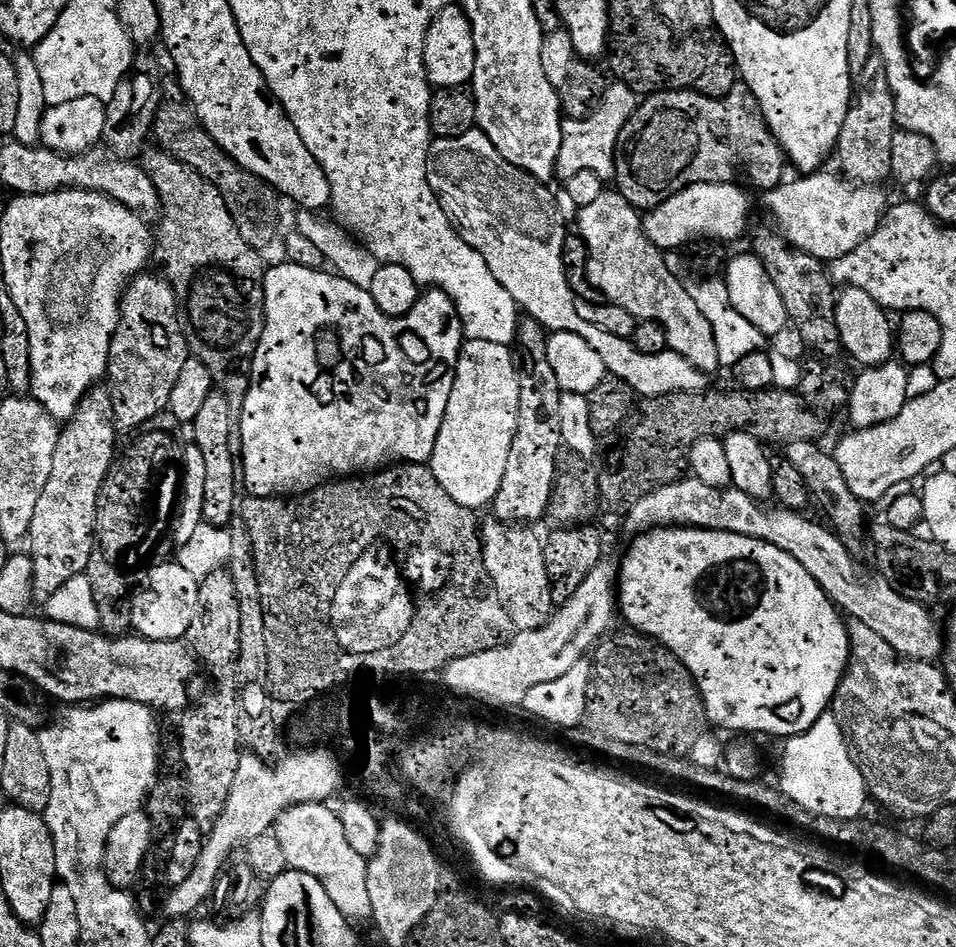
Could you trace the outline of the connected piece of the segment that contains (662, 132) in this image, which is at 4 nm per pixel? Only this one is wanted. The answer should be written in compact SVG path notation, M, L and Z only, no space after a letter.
M740 82L728 93L719 98L699 96L696 92L669 92L657 90L648 100L637 107L636 113L626 122L616 147L615 187L638 210L657 208L674 194L695 184L731 184L741 172L761 193L769 192L785 183L784 168L786 157L784 148L768 129L766 118L748 89Z

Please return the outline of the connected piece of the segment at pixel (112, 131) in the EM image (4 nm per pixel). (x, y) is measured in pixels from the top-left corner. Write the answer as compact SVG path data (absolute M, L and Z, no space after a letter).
M142 54L135 59L136 73L125 77L105 105L107 120L103 130L103 141L109 152L120 160L135 161L139 159L143 155L155 127L156 114L161 103L161 77L150 75L157 72L158 64L148 55L150 54Z

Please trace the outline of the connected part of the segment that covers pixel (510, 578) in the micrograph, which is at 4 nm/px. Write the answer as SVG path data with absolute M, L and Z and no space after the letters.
M490 518L488 521L485 519L482 524L484 561L488 576L494 582L506 614L510 614L513 629L522 632L546 626L554 615L544 544L528 528L531 527L517 526L497 518Z

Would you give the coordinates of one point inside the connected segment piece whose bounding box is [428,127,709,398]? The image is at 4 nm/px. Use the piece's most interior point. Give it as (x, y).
(512, 219)

